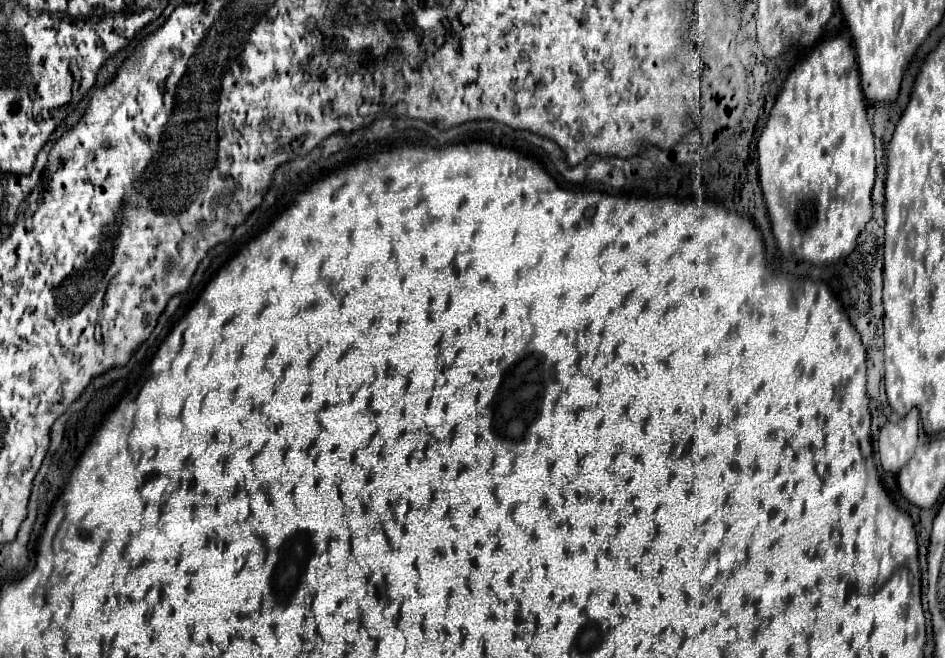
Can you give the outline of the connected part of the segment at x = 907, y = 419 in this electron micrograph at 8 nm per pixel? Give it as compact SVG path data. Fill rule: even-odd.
M912 408L904 418L886 422L878 436L878 454L882 468L888 472L898 472L904 462L912 456L918 444L918 410Z

